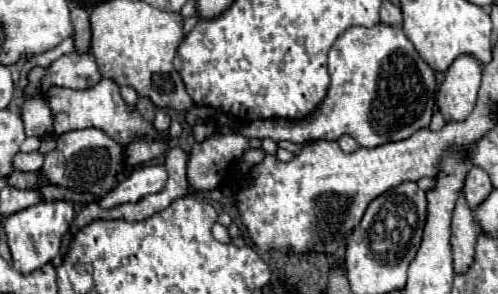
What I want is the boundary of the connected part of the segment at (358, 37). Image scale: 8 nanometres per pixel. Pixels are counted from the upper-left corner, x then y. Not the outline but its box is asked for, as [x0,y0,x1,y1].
[217,24,436,148]

